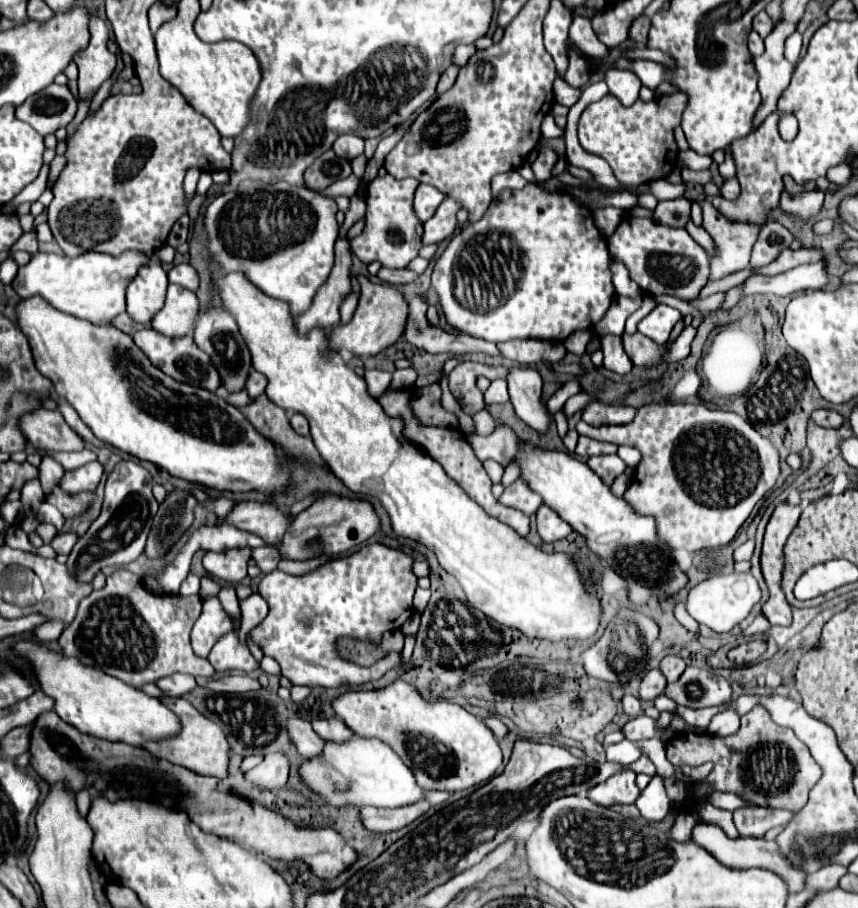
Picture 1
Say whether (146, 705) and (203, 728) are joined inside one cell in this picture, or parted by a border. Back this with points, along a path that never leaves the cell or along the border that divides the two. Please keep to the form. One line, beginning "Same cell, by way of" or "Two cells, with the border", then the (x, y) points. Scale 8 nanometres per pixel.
Two cells, with the border (162, 741), (163, 739), (178, 737), (181, 734), (183, 724), (179, 716), (174, 711), (171, 711), (170, 707), (160, 702), (160, 699)

